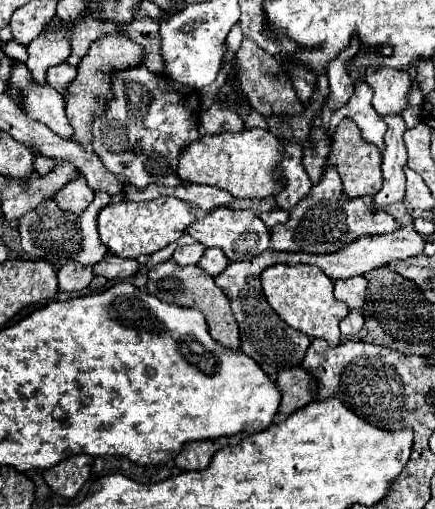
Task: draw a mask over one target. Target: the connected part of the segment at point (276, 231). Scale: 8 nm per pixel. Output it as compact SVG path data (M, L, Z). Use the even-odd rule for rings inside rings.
M325 167L321 183L311 187L309 197L301 199L291 211L285 225L275 225L271 229L271 249L273 251L301 251L301 253L335 253L343 249L359 235L383 235L391 233L399 223L385 211L371 211L371 197L347 199L341 189L339 173L333 167Z

